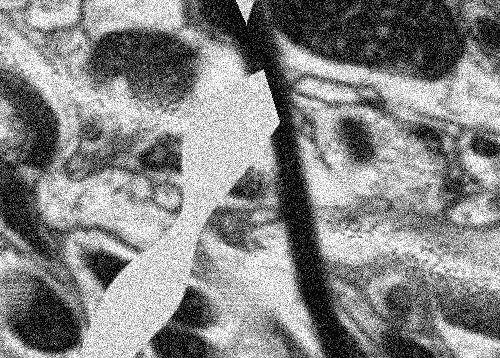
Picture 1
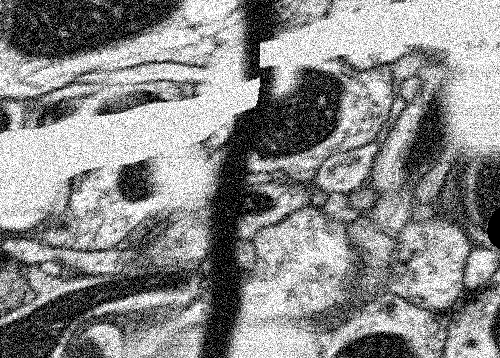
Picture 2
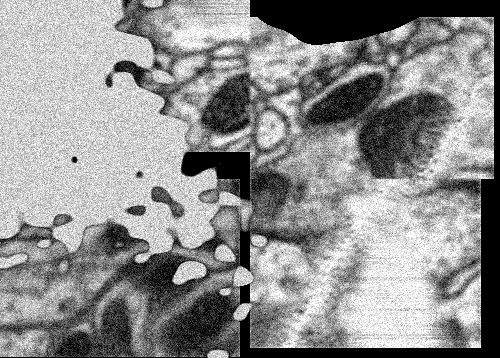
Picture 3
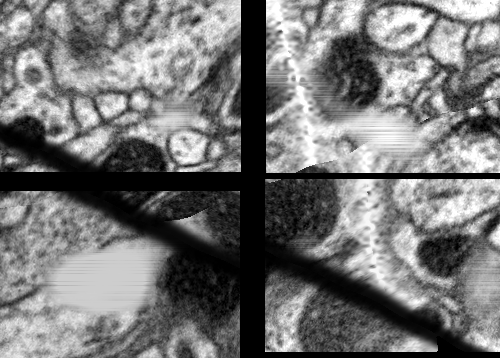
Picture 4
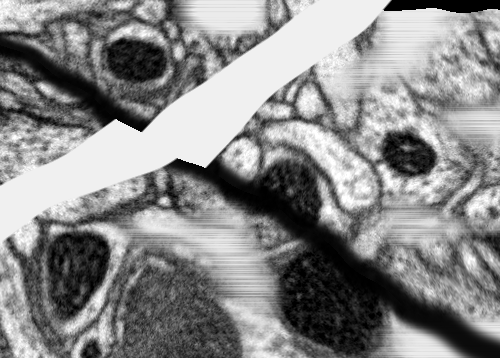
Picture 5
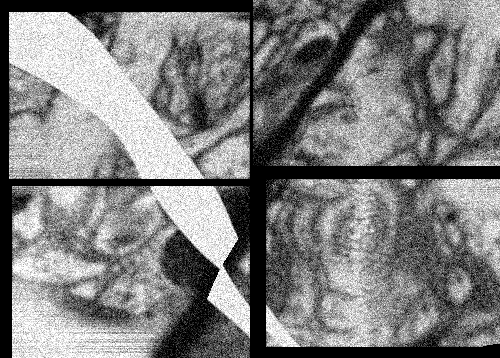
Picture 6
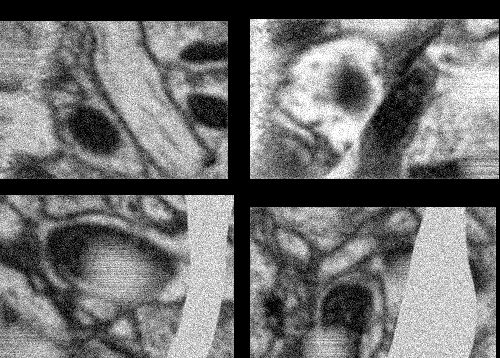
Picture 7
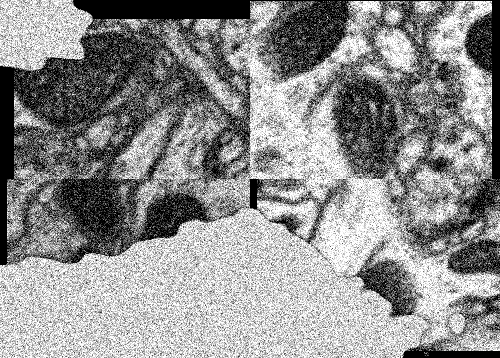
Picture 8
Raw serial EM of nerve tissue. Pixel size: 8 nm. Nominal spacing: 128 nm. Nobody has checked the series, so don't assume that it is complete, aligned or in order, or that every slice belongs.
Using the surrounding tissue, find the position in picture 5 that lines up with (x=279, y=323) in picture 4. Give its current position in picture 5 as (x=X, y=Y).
(x=257, y=353)

